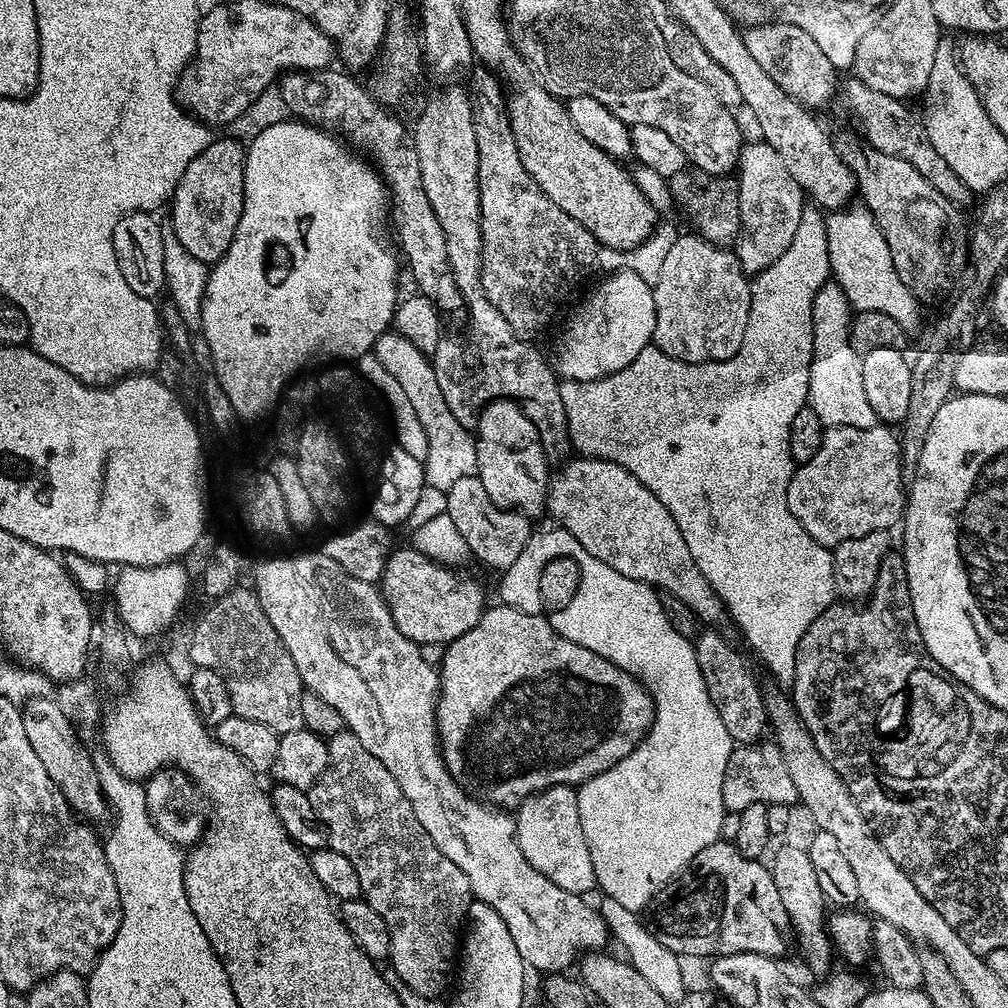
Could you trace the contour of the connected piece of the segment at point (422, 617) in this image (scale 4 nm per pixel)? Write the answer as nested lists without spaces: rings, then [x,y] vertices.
[[[415,546],[393,547],[378,587],[384,594],[384,601],[398,630],[421,646],[447,646],[454,638],[462,638],[462,634],[473,628],[480,621],[480,615],[486,611],[484,588],[474,577],[464,577],[455,567],[431,560]]]

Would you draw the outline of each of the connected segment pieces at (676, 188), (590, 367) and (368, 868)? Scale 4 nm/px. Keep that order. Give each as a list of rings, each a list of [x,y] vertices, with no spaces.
[[[685,170],[667,177],[668,189],[675,207],[681,208],[693,224],[695,235],[719,248],[731,249],[740,239],[742,218],[738,210],[737,177],[729,174],[715,176],[699,170]]]
[[[608,272],[605,277],[605,280],[577,306],[576,313],[569,318],[568,325],[556,344],[554,368],[565,380],[597,380],[614,374],[630,366],[630,362],[634,362],[634,358],[638,358],[638,354],[642,354],[642,350],[652,344],[656,317],[653,285],[642,282],[642,278],[638,278],[638,274],[633,272]]]
[[[353,732],[329,736],[326,743],[326,770],[307,789],[312,809],[328,831],[329,845],[338,854],[346,854],[358,870],[362,899],[381,915],[388,928],[390,963],[397,981],[420,996],[443,997],[448,975],[453,975],[458,960],[458,937],[468,905],[474,899],[470,882],[422,830],[422,822],[414,818],[394,774],[358,742]]]

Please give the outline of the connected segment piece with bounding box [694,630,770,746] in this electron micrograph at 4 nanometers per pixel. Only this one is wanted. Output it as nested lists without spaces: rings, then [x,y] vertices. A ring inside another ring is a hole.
[[[704,630],[700,637],[695,637],[698,664],[702,670],[702,678],[706,678],[706,690],[725,724],[726,730],[732,735],[733,741],[740,746],[752,746],[769,727],[766,696],[760,693],[756,685],[756,676],[748,665],[748,660],[723,636],[720,630]]]

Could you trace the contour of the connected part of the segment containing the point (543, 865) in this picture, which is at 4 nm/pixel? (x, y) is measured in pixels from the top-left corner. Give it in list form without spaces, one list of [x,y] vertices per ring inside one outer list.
[[[556,784],[528,796],[515,809],[516,837],[526,862],[546,874],[554,886],[584,896],[596,888],[594,862],[590,862],[590,846],[586,846],[586,834],[582,834],[582,818],[578,818],[577,789],[567,784]]]

